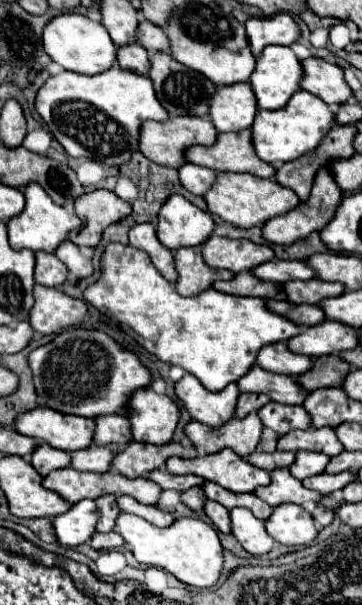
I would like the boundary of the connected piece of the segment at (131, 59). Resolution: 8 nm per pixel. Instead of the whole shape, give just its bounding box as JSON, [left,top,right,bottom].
[116,43,148,75]

